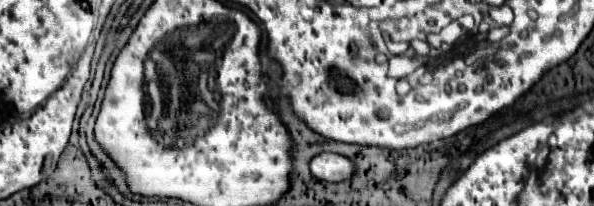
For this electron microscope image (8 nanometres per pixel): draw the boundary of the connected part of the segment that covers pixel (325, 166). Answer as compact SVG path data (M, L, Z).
M317 154L311 160L311 176L323 182L343 182L351 178L355 172L355 164L339 154Z

